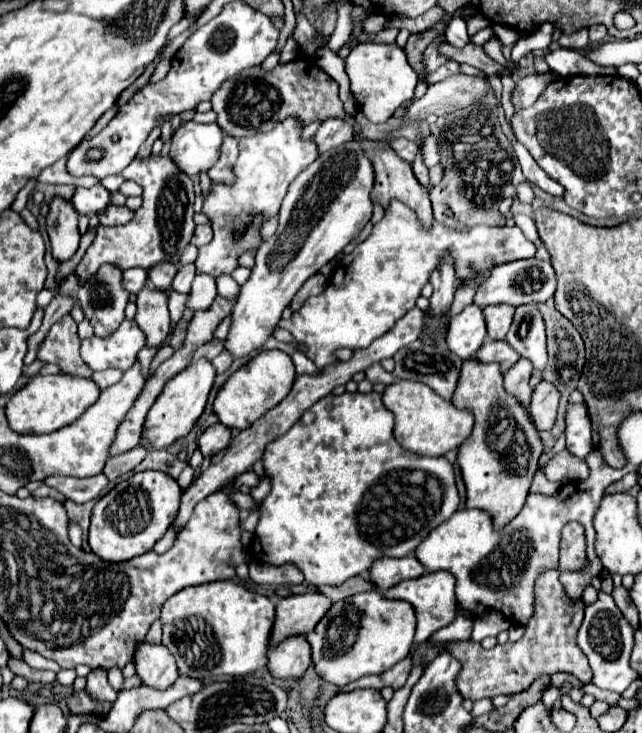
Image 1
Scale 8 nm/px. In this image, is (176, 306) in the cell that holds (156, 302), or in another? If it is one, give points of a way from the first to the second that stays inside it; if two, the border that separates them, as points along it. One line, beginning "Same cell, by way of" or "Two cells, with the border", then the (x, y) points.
Two cells, with the border (164, 346), (164, 343), (170, 331), (171, 323), (171, 317), (168, 308), (168, 292)

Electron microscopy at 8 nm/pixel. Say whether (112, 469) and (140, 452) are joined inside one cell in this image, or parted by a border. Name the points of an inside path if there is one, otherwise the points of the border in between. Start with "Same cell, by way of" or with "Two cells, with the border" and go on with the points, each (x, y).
Same cell, by way of (126, 459)

